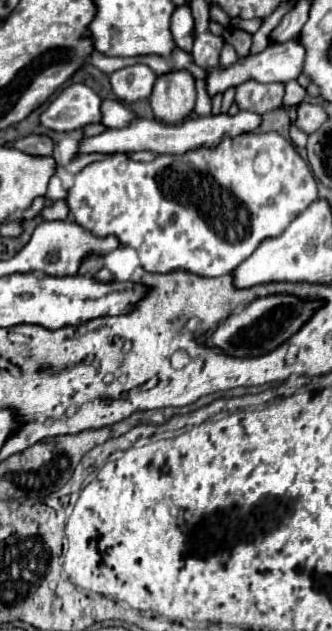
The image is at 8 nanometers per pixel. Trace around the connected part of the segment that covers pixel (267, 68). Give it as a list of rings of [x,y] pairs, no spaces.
[[[291,38],[291,42],[271,44],[261,54],[239,58],[231,68],[219,70],[213,68],[207,76],[207,92],[209,96],[215,96],[217,92],[225,92],[229,86],[239,86],[245,80],[259,80],[259,82],[289,82],[295,80],[303,72],[303,46],[299,46],[299,38]]]

